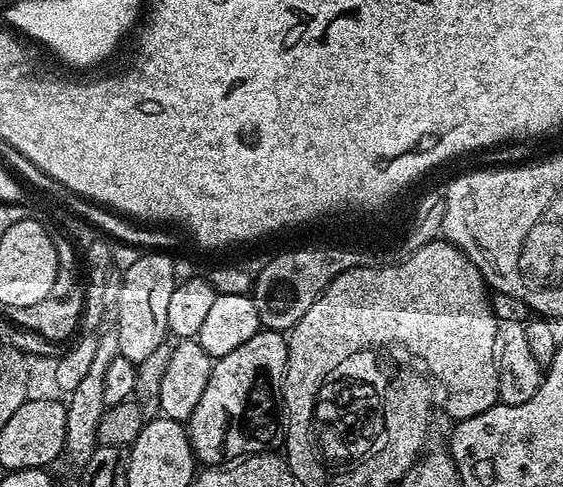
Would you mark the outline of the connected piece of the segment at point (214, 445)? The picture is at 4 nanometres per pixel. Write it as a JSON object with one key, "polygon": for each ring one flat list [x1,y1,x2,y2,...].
{"polygon":[[263,329,253,335,253,339,241,343,237,351,229,351,229,355,212,364,205,395,201,395,201,403,197,403,189,422,191,448,202,464,204,461,204,466,219,467,236,459,254,457,256,453,266,453,280,444,285,432,283,376,286,370,287,337,274,329]]}

